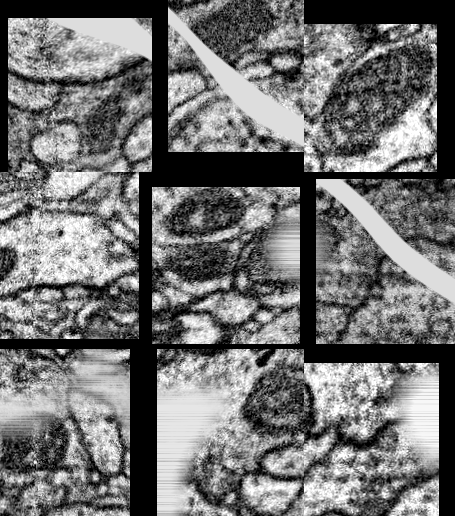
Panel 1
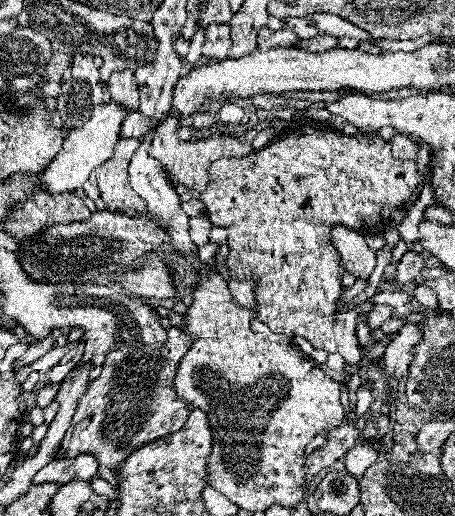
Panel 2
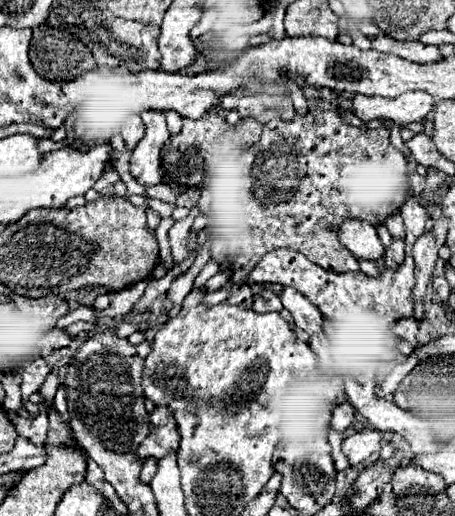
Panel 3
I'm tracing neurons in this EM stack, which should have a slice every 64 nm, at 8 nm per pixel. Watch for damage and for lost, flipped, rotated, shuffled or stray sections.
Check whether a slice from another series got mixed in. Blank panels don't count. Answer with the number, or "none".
1

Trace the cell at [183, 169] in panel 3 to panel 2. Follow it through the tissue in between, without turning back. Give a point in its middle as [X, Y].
[188, 164]

